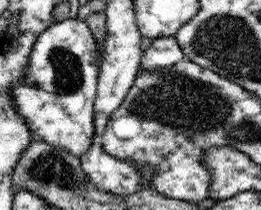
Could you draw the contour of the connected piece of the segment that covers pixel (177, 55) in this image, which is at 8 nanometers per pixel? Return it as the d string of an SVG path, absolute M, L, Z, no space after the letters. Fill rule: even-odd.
M175 36L156 38L149 48L143 51L139 69L156 71L157 68L172 67L172 64L186 59Z

